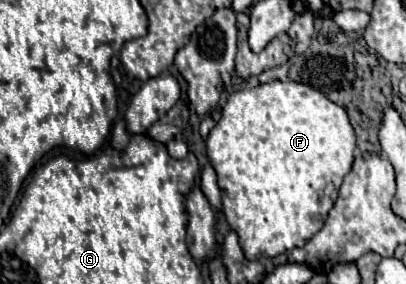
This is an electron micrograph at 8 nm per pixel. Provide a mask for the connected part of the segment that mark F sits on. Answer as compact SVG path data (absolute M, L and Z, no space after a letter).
M270 81L228 97L222 107L222 119L210 129L206 139L206 153L218 175L222 211L238 233L246 259L272 259L294 247L304 247L320 231L338 197L344 175L352 169L354 147L356 137L346 111L310 85Z

